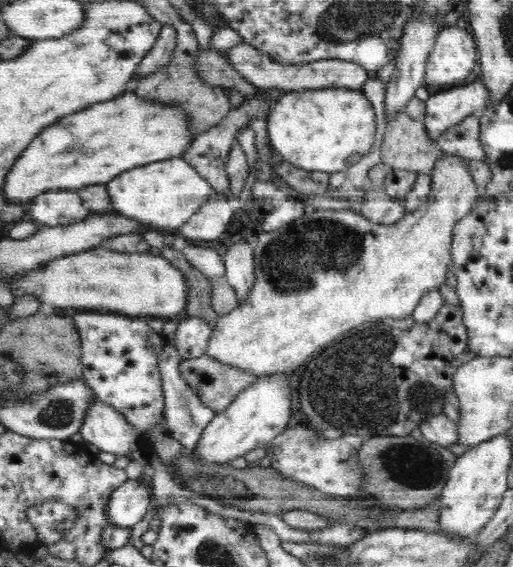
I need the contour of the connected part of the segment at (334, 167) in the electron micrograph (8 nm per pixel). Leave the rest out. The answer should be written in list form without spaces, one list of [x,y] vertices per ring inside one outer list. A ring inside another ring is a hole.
[[[306,89],[284,93],[270,108],[267,136],[284,161],[306,172],[345,171],[370,152],[378,131],[374,105],[361,90]]]

